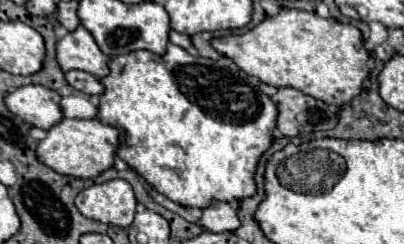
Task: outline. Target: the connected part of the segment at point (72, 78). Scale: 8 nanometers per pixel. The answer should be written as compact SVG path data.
M71 70L65 74L67 76L67 82L83 92L83 94L89 94L89 96L99 96L99 92L103 92L103 84L99 84L99 78L95 78L93 74L89 72L79 72L79 70Z

